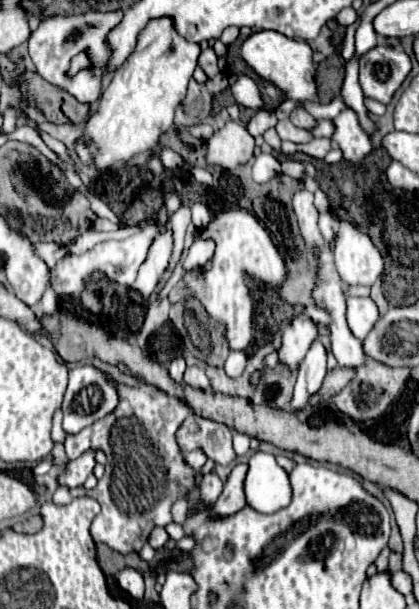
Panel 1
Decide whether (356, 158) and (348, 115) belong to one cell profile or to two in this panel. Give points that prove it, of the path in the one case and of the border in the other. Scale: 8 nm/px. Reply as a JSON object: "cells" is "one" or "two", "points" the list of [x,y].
{"cells":"one","points":[[350,154]]}

